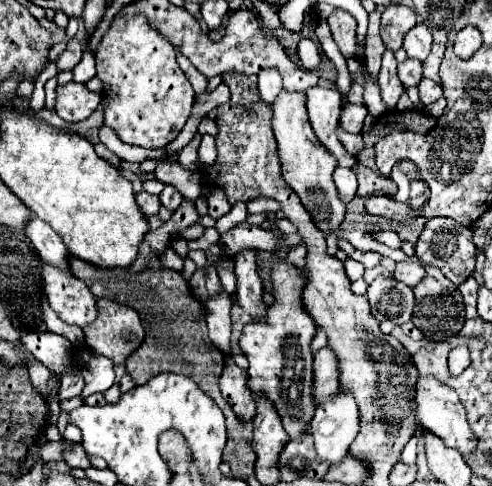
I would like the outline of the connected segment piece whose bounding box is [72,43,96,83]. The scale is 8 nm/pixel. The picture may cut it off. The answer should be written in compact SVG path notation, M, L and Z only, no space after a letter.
M88 43L84 45L82 59L80 59L80 63L72 69L72 73L74 73L74 81L76 81L76 83L88 83L88 81L96 75L96 67L94 67L94 53L92 53L92 49L90 49Z

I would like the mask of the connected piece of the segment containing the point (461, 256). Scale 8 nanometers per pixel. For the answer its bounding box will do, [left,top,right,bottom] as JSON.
[416,217,476,287]

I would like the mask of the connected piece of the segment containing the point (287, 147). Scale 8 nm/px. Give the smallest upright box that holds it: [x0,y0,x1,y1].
[272,89,346,231]

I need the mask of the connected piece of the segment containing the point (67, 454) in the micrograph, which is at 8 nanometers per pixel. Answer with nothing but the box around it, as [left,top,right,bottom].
[62,443,90,469]

